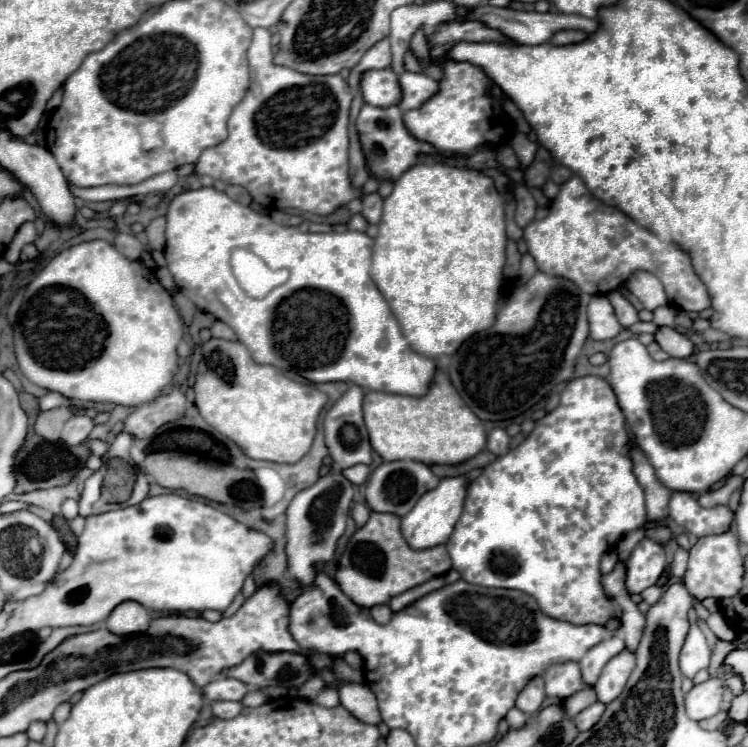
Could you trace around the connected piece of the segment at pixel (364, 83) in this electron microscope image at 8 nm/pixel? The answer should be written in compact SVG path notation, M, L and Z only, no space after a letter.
M386 67L386 69L372 69L362 75L360 81L364 103L374 107L392 107L402 101L402 87L398 83L398 75Z

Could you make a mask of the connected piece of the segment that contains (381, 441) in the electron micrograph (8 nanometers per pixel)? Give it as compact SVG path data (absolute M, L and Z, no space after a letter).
M436 367L436 373L430 381L430 389L426 395L410 397L410 395L368 391L364 395L362 409L372 449L384 461L410 459L410 461L422 461L426 465L432 463L454 465L474 457L486 445L486 431L482 421L474 417L470 409L466 409L462 397L458 401L458 391L454 389L454 385L450 385L450 379L442 371L442 367Z

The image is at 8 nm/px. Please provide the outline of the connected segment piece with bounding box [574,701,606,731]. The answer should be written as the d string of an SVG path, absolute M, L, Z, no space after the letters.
M596 701L594 705L590 705L590 707L586 707L582 713L578 713L578 715L574 717L574 723L576 723L578 731L588 731L592 725L596 725L598 719L602 717L604 709L606 709L606 705L600 703L600 701Z

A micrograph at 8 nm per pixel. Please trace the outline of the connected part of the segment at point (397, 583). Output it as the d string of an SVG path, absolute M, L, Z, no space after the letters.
M372 511L364 527L358 527L350 537L348 547L338 559L338 569L334 581L340 589L362 607L374 607L388 603L390 597L404 593L436 575L444 575L452 567L450 555L444 545L430 549L412 549L400 529L400 517L394 513L376 513Z

